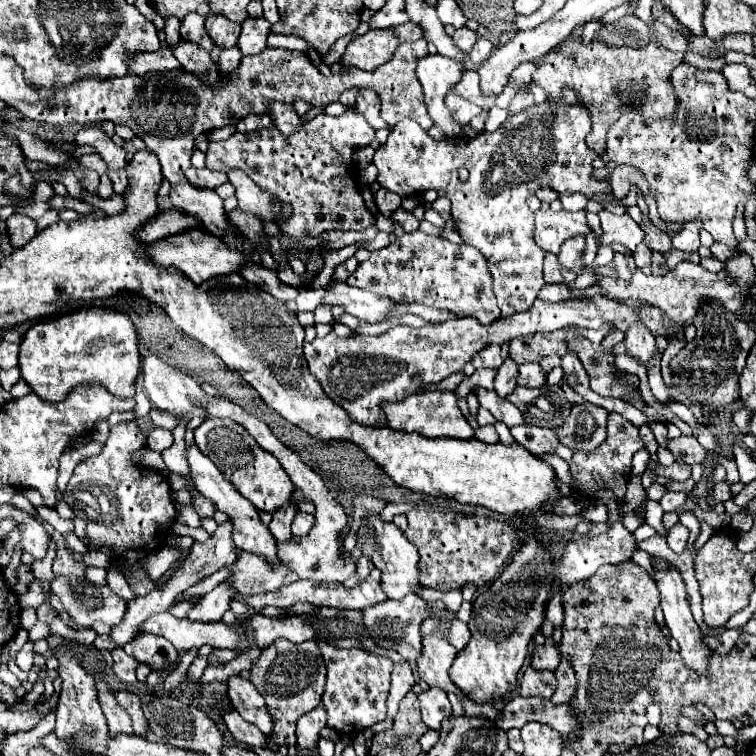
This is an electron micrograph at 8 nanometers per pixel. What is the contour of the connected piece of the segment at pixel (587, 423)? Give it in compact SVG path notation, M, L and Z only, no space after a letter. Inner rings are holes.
M572 405L568 419L556 427L554 433L558 435L558 441L570 449L592 451L606 439L606 417L608 411L598 405Z

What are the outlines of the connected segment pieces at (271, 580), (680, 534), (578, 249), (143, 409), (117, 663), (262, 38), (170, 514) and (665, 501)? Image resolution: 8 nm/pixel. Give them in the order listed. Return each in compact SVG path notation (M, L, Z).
M242 551L236 563L230 567L230 577L226 581L242 595L258 595L276 591L294 583L296 579L298 575L292 573L286 565L272 567L268 561L264 563L260 555Z
M676 523L670 533L668 533L668 547L676 553L682 553L684 547L686 547L686 541L688 541L688 529L682 525L682 523Z
M570 237L568 241L564 241L558 259L564 267L568 267L580 275L587 269L587 265L582 259L582 251L584 251L584 237Z
M136 393L134 399L136 399L136 409L134 409L134 413L136 413L138 417L148 415L148 411L150 411L150 401L148 401L146 393Z
M114 649L112 651L112 671L114 675L124 681L124 683L136 683L136 667L138 667L138 661L130 655L126 655L124 649Z
M246 19L238 37L238 49L242 51L242 55L256 55L264 51L268 47L266 37L270 35L270 27L272 25L266 19Z
M134 421L114 425L102 451L80 461L64 491L64 501L74 509L74 515L88 525L86 533L92 541L90 547L94 549L98 545L106 545L114 551L114 557L120 563L132 567L128 581L136 595L150 593L158 587L158 583L146 577L138 563L146 557L146 553L162 545L176 517L166 477L132 461L132 455L144 444L146 435Z
M668 491L662 499L660 499L660 505L664 511L680 511L682 505L686 503L688 495L686 493L674 493L674 491Z

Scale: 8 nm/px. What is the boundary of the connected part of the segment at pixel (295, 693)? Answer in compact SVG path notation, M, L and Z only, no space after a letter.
M276 639L272 645L262 649L262 655L252 663L250 681L266 699L268 711L274 719L270 741L276 745L296 745L296 721L304 713L316 709L324 693L326 669L316 641L292 643L288 639Z

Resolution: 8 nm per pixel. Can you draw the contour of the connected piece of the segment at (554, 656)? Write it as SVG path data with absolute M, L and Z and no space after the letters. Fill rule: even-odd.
M540 645L532 653L532 667L538 671L544 671L544 669L556 671L558 663L560 663L560 655L554 645Z

